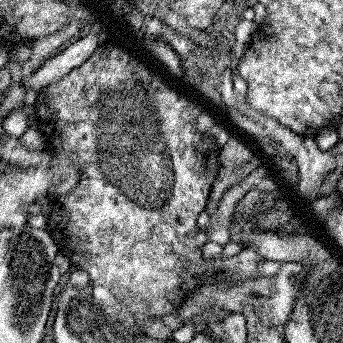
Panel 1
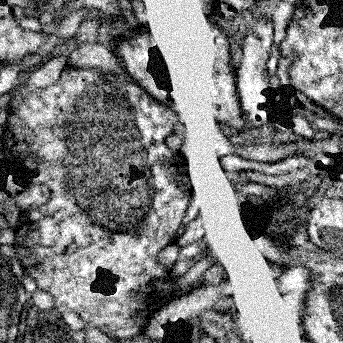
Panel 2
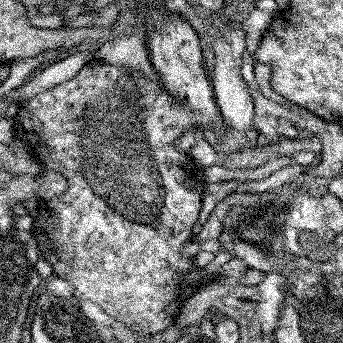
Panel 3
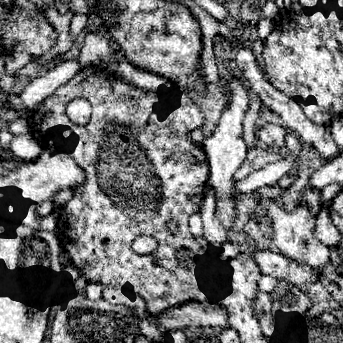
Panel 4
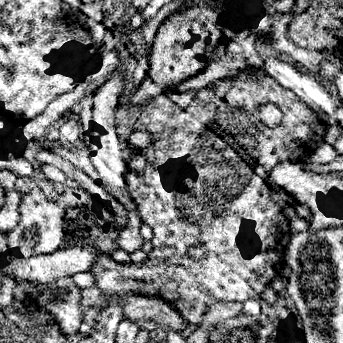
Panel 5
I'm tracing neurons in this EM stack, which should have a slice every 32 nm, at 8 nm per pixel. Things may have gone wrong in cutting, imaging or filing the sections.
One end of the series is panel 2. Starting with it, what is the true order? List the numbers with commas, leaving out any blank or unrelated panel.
2, 3, 1, 5, 4

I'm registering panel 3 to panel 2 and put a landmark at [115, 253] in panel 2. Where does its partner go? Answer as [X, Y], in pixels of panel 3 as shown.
[139, 245]

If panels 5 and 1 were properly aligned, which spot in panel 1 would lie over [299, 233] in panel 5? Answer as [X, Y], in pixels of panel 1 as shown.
[40, 229]

